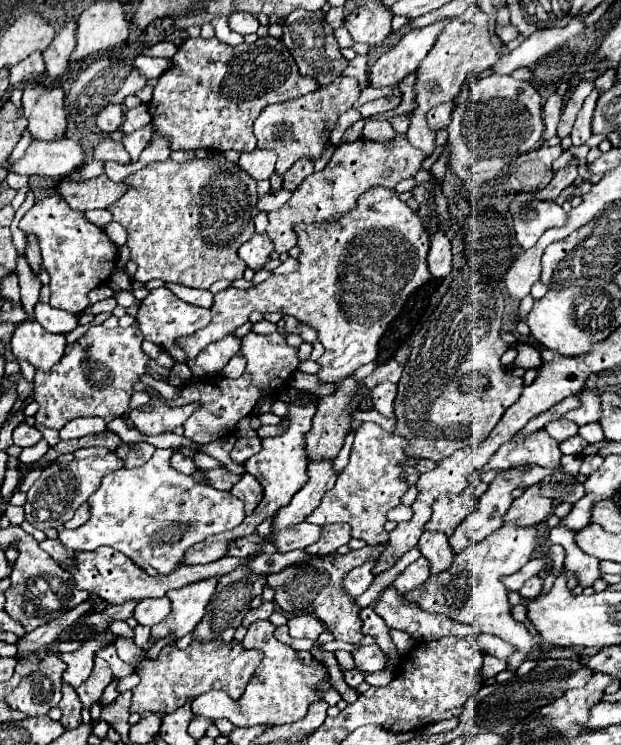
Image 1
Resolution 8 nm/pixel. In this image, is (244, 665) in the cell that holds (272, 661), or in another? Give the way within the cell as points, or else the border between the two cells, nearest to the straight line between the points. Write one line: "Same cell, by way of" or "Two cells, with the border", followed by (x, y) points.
Two cells, with the border (213, 690), (222, 690), (236, 701), (243, 695), (264, 654), (259, 649), (248, 649), (241, 643)

